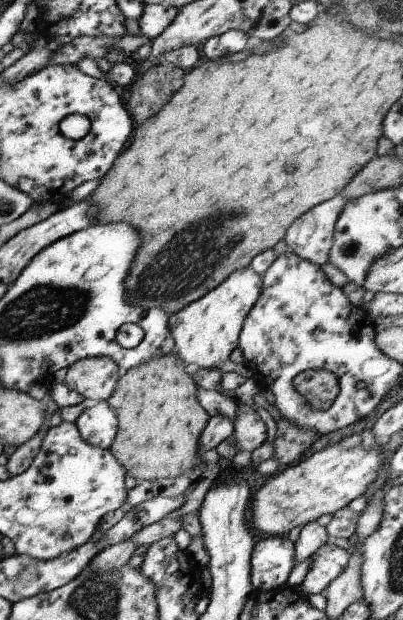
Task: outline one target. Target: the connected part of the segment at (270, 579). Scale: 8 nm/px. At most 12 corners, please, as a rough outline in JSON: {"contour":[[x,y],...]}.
{"contour":[[287,536],[256,543],[253,591],[286,584],[296,559]]}

